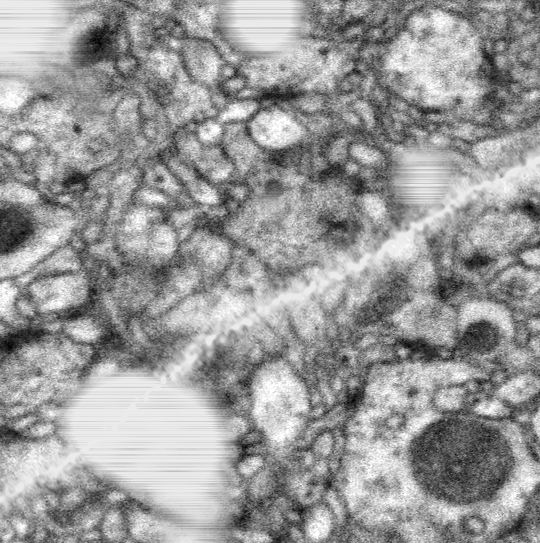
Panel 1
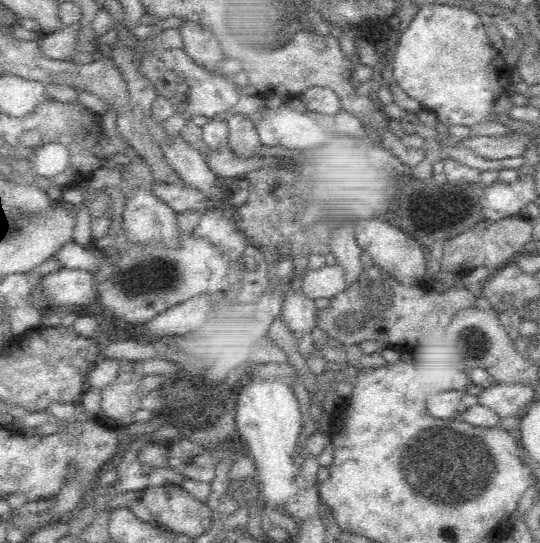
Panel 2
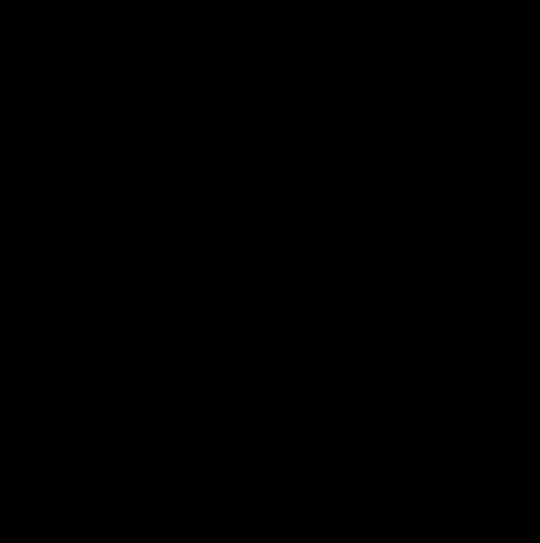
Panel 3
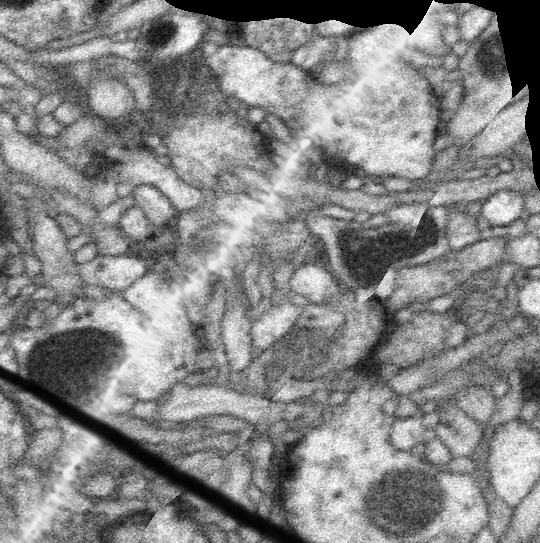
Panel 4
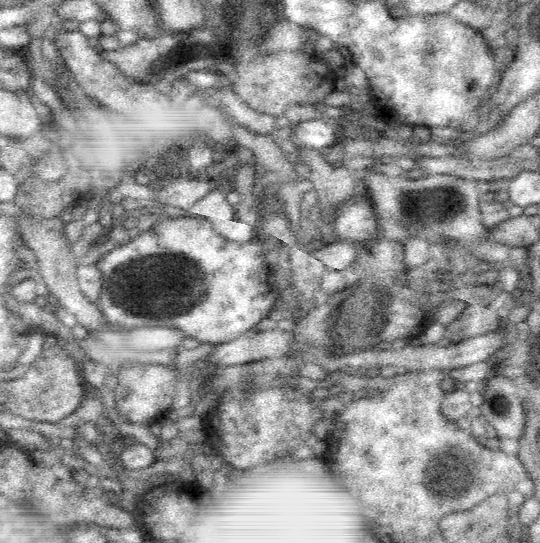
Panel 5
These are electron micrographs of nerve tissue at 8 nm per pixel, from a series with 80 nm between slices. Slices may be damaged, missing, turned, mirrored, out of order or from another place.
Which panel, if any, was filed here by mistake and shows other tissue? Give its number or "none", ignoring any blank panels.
none

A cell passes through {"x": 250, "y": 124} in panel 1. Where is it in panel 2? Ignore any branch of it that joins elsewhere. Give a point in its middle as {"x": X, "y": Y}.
{"x": 283, "y": 126}

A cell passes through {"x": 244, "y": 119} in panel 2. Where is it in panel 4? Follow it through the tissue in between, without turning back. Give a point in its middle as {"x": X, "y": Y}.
{"x": 158, "y": 207}

